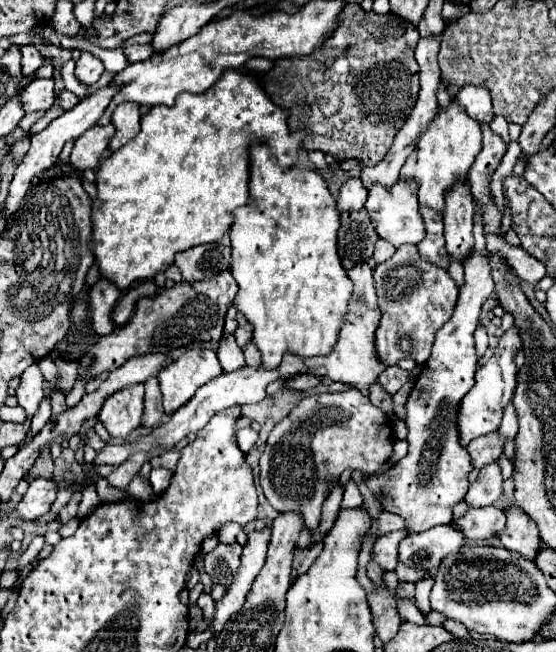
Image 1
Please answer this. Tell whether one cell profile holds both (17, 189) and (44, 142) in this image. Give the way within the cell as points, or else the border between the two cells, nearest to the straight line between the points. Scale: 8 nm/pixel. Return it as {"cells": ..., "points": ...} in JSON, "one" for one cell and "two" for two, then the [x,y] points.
{"cells":"one","points":[[24,173]]}

